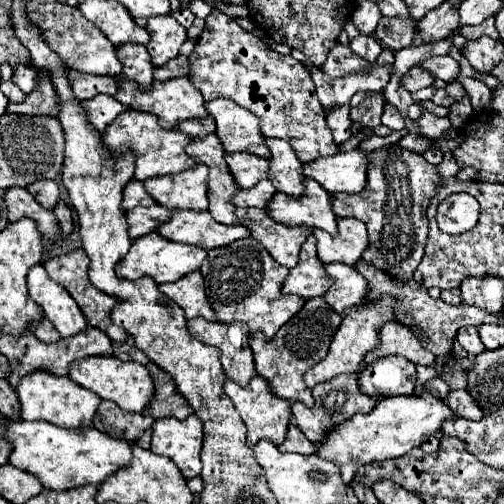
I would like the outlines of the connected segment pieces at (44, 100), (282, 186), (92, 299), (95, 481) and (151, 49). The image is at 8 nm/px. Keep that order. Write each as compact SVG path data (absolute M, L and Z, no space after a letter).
M38 75L38 85L34 87L34 91L28 93L20 103L10 101L6 113L56 117L56 91L52 91L52 83L48 75Z
M266 139L270 149L270 181L276 183L276 189L298 197L304 193L304 175L302 161L296 157L296 151L290 143L282 139Z
M76 249L76 251L70 251L70 253L66 253L66 255L58 255L58 257L54 257L54 259L48 259L48 261L44 263L44 267L46 267L48 275L50 275L54 281L58 281L58 283L62 283L62 285L66 287L66 291L72 295L72 299L78 303L78 307L80 307L82 313L86 315L88 325L98 327L98 329L104 331L112 341L124 341L124 339L128 337L128 333L126 333L122 327L114 325L112 319L110 319L110 309L114 307L116 299L110 297L110 295L106 295L106 293L102 293L102 291L98 291L98 289L90 283L90 279L88 279L88 255L86 255L82 249Z
M48 421L10 423L6 439L12 443L10 463L34 473L46 489L56 491L80 485L102 485L104 479L130 465L134 445L134 441L102 433L92 425L84 429L66 429Z
M158 15L148 19L146 29L150 33L150 43L146 47L156 67L162 67L174 59L182 43L188 41L186 29L172 15Z

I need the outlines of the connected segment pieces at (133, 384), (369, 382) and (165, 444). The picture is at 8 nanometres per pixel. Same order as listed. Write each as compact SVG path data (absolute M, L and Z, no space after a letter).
M96 355L92 359L72 363L68 377L72 381L76 381L78 385L94 391L102 399L110 399L110 401L118 403L118 407L124 409L124 411L142 413L142 411L146 411L150 407L150 403L154 399L154 383L152 383L152 375L148 373L148 369L144 365L140 365L140 363L132 363L132 361L124 363L118 357Z
M382 357L360 373L360 391L372 399L382 399L388 395L408 395L416 389L416 363L404 357Z
M188 415L184 421L158 419L152 425L152 451L170 457L186 479L200 475L200 451L204 441L204 427L196 415Z

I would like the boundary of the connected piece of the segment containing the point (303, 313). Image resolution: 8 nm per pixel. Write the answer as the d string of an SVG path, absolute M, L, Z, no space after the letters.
M322 297L308 299L304 307L286 325L282 325L272 339L266 339L262 331L256 331L254 335L250 335L256 373L270 381L276 395L288 401L300 401L306 407L312 407L314 397L312 397L312 389L308 389L304 383L304 373L328 355L332 337L338 331L340 323L342 323L342 317L326 303L326 299Z

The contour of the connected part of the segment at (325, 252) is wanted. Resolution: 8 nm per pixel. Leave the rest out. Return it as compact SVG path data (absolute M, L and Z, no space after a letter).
M336 219L338 235L330 235L326 231L316 229L314 237L318 239L318 257L324 263L340 261L344 265L354 267L362 253L368 249L368 231L362 221L356 219Z

